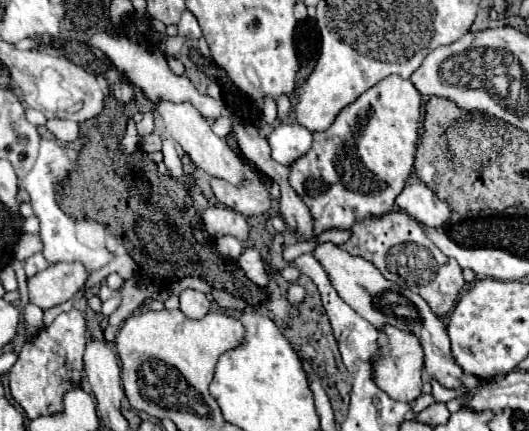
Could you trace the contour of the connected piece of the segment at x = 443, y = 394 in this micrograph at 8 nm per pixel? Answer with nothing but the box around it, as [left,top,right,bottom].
[429,378,467,402]

